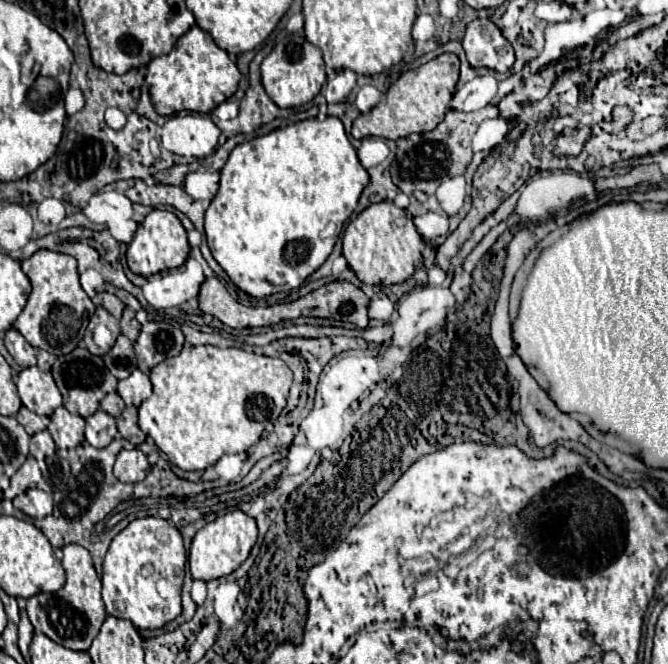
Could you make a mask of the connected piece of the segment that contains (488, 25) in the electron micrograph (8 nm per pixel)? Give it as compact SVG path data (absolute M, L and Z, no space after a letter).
M474 19L466 27L466 35L462 39L462 47L466 51L466 57L472 67L488 67L498 73L506 73L514 63L514 49L508 43L508 39L502 35L502 31L490 21L490 19Z

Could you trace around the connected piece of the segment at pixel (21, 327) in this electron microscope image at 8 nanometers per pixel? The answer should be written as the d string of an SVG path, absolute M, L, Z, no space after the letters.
M40 249L32 257L22 261L22 271L32 283L32 293L26 307L14 321L14 329L18 329L32 347L48 351L50 345L56 355L66 355L74 351L80 345L86 325L96 311L94 303L78 281L76 259L64 253Z

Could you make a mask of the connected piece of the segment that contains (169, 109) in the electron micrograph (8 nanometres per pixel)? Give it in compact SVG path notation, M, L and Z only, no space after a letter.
M198 25L184 33L168 55L150 61L146 71L151 101L156 113L162 117L170 117L178 111L210 113L216 105L236 93L240 77L242 73L238 71L236 63L230 61L228 53L220 49L214 39Z

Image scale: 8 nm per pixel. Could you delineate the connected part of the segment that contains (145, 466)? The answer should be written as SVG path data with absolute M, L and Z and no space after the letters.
M122 449L118 453L114 463L114 475L122 483L138 483L148 475L148 471L150 471L150 463L140 449L132 449L132 451Z

